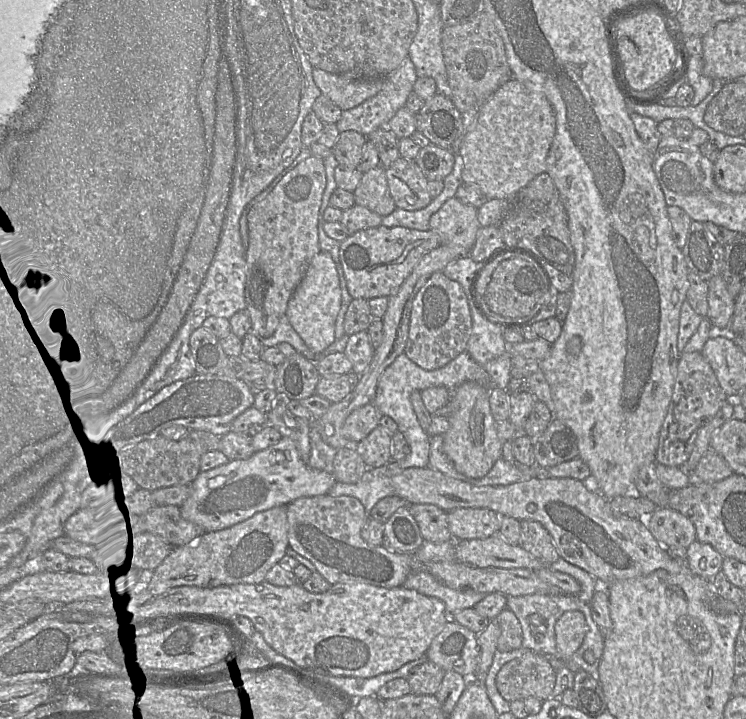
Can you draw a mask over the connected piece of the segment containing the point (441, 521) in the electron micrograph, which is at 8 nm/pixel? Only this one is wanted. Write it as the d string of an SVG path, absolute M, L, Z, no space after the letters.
M409 504L409 510L425 541L442 543L453 539L443 509L434 504Z

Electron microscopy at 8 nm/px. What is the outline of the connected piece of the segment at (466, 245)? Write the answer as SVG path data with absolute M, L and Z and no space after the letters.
M456 197L450 198L432 215L430 229L441 237L442 244L470 251L481 228L477 211L477 208L462 203Z

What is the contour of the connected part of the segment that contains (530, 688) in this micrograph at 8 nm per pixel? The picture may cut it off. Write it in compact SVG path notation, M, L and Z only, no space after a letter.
M530 651L505 663L496 676L500 695L509 703L535 697L550 699L556 671L544 654Z

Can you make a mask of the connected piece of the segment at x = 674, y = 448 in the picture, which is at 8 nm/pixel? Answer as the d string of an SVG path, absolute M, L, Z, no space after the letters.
M682 353L671 403L660 431L656 462L665 466L682 467L694 449L699 430L718 413L728 399L702 353Z

